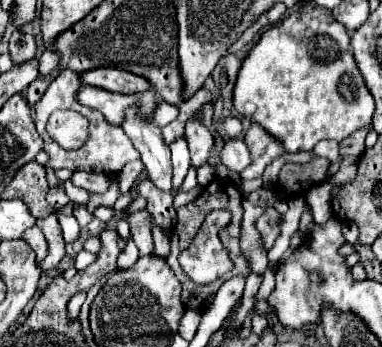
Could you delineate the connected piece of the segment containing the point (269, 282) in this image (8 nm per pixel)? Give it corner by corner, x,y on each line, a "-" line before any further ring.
269,262
268,269
266,269
263,277
262,284
259,288
259,291
256,295
256,299
267,299
270,293
273,291
275,287
275,271
276,269
272,269
274,265

